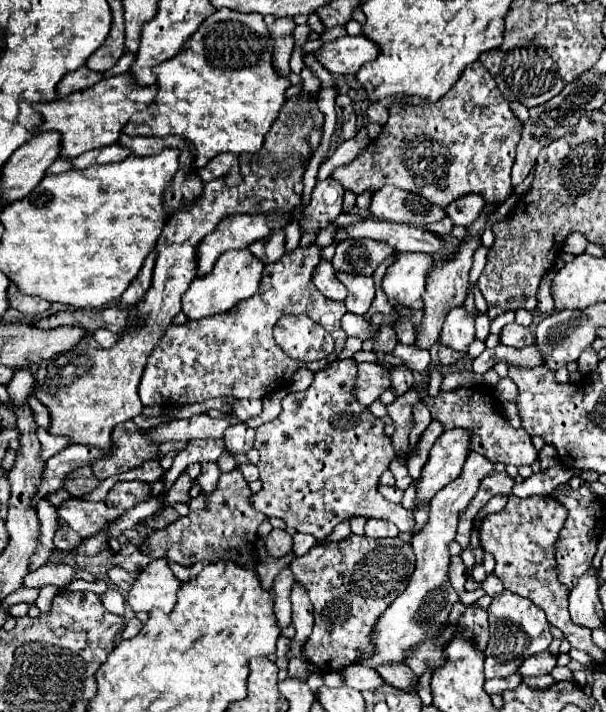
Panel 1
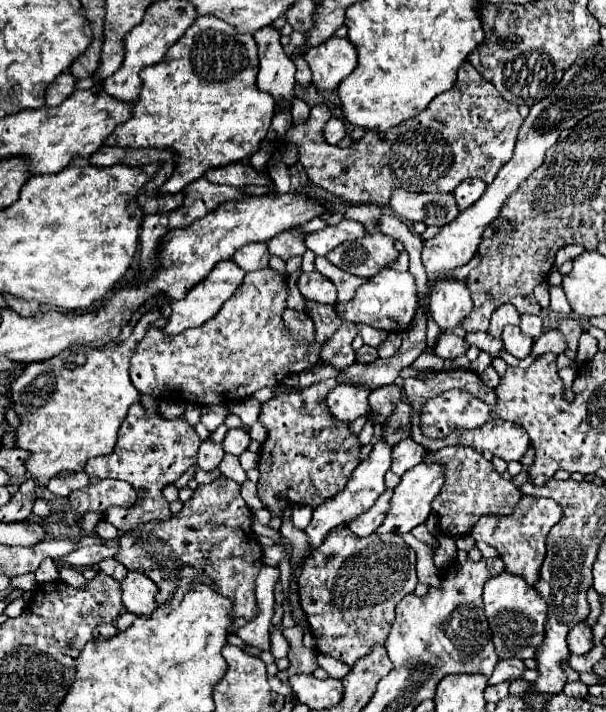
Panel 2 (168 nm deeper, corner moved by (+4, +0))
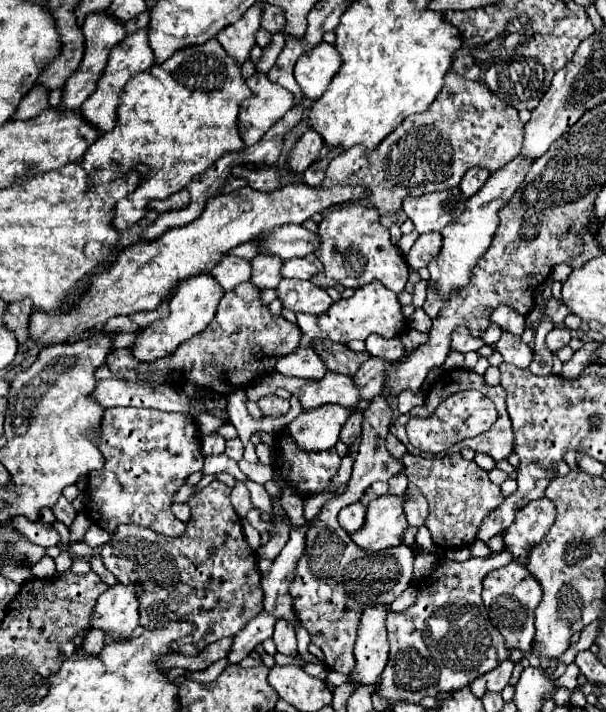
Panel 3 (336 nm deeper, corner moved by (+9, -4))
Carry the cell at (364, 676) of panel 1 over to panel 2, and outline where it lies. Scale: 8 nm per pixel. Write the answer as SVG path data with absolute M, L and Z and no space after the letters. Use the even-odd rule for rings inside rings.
M317 653L317 663L319 663L319 667L323 667L327 673L329 673L329 677L333 677L333 679L343 679L343 675L347 675L347 665L343 665L341 661L337 661L337 659L333 659L333 657L325 657L325 655L321 655L321 653Z

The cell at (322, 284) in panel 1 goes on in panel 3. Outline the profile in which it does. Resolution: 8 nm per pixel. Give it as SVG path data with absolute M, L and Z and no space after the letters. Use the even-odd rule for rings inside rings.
M282 279L278 285L278 297L282 299L282 305L292 309L294 313L312 313L312 315L322 315L330 305L332 297L316 287L312 281L302 281L302 279Z

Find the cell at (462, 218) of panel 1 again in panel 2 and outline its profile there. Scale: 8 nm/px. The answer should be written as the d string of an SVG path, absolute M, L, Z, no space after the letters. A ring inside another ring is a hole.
M473 179L473 181L463 181L463 183L455 189L455 199L457 199L459 209L463 211L463 209L471 207L471 205L485 193L485 189L487 189L487 185L485 185L483 181L477 181L477 179Z

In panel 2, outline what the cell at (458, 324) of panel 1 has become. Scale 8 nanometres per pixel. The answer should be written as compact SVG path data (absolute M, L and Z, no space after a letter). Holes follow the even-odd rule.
M439 281L429 293L429 304L432 318L442 330L459 326L473 309L467 281Z

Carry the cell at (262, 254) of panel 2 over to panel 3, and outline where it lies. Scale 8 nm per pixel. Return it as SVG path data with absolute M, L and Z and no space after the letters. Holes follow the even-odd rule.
M228 255L224 261L220 261L220 265L216 265L216 269L212 269L212 275L220 281L224 291L232 291L234 285L244 283L252 277L252 265L242 257Z

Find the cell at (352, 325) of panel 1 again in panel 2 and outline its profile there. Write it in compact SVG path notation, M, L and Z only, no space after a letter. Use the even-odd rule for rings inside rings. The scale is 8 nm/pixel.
M361 325L361 327L359 327L359 335L361 335L361 337L365 339L365 343L371 345L371 347L379 347L379 345L385 341L385 337L387 337L385 331L377 331L377 329L367 327L367 325Z

